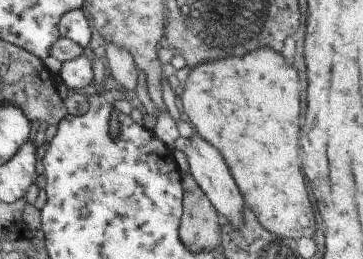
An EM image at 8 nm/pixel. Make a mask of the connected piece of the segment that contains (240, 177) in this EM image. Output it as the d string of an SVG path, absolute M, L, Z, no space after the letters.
M269 47L255 49L244 57L224 57L224 59L214 58L210 61L198 62L194 67L190 67L186 76L185 87L181 93L181 105L183 111L192 123L192 129L204 139L210 139L210 143L214 143L214 147L218 147L218 151L222 151L222 155L226 155L226 163L230 163L229 171L232 173L233 179L236 181L237 187L240 189L241 195L244 197L245 207L250 208L256 216L258 223L262 224L270 233L279 235L279 238L298 239L298 237L312 237L314 235L314 215L312 215L312 207L308 201L308 193L304 187L304 177L300 173L300 161L298 161L298 135L300 135L300 97L298 97L298 73L288 67L284 63L284 59L280 57L280 53L274 53Z

